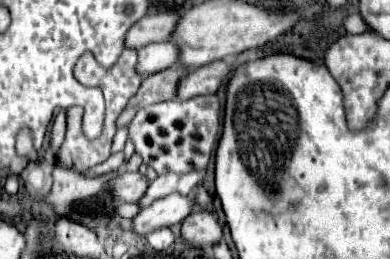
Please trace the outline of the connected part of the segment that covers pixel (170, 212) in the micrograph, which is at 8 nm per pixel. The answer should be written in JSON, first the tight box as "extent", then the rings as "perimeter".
{"extent":[133,195,195,235],"perimeter":[[[167,195],[153,201],[149,207],[141,209],[141,213],[133,219],[135,233],[145,235],[159,227],[179,225],[191,211],[195,209],[195,199],[191,195]]]}

